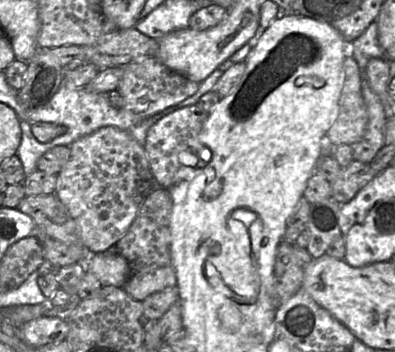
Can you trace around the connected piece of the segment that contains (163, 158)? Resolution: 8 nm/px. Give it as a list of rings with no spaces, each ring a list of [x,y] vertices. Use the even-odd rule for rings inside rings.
[[[193,105],[167,114],[151,126],[147,132],[144,149],[154,178],[154,187],[166,190],[174,183],[176,172],[181,167],[202,168],[210,161],[210,150],[198,141],[207,117],[207,112],[199,106]]]

